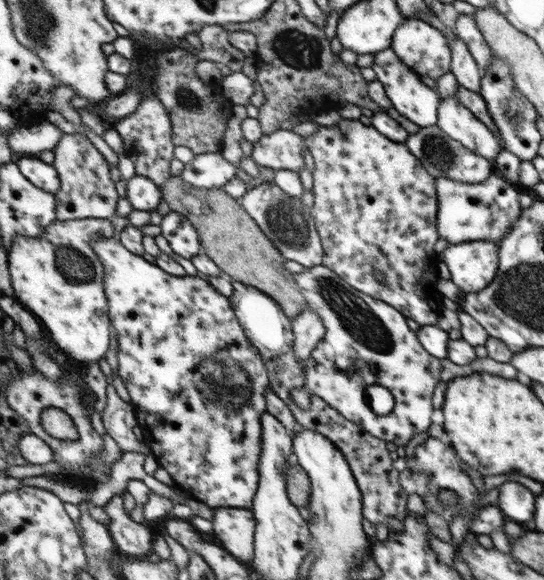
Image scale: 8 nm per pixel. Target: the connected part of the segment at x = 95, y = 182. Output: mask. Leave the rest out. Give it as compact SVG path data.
M61 133L61 139L52 152L53 166L60 178L59 190L54 194L56 220L111 219L116 214L119 193L111 179L110 165L106 162L105 156L89 141L87 135Z

